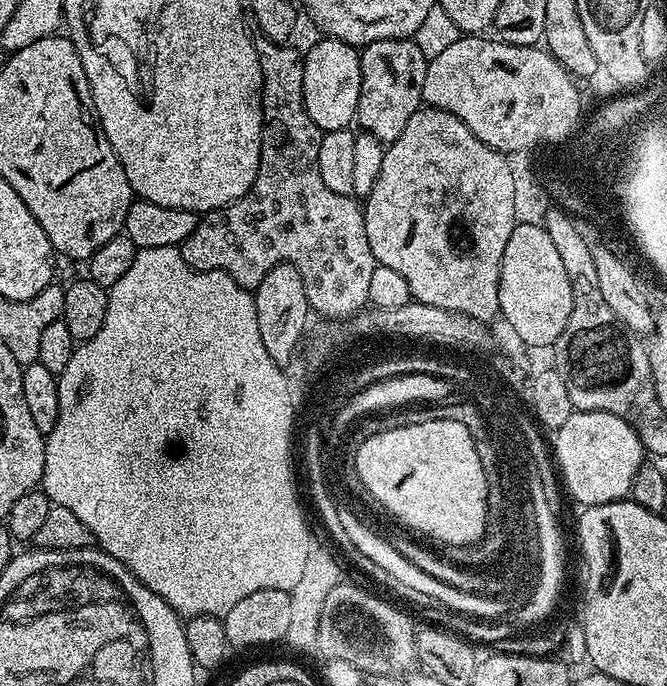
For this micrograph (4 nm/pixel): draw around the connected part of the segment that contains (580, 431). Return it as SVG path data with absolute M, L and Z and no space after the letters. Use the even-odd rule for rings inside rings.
M573 410L570 418L554 429L553 436L550 451L559 479L580 506L623 500L631 493L646 453L636 431L618 414Z

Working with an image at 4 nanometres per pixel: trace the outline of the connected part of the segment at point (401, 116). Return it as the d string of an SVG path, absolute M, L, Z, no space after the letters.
M415 39L406 40L379 40L363 45L360 52L360 97L358 98L358 110L355 123L363 131L371 136L378 137L385 146L394 143L398 134L406 130L406 122L422 107L424 95L422 94L422 82L426 82L426 70L429 59L422 54Z

